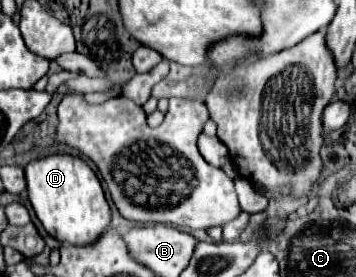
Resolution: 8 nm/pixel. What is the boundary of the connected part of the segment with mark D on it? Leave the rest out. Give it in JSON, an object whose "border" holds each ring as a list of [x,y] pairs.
{"border":[[[49,155],[45,159],[31,161],[25,167],[25,177],[33,211],[53,239],[85,247],[93,245],[109,227],[109,203],[97,175],[83,159],[73,155]]]}

